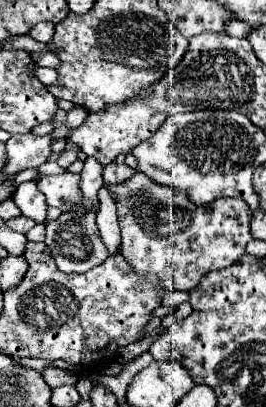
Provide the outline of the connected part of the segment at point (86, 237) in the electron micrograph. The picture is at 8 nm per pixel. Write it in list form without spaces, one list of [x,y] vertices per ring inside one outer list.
[[[87,209],[85,213],[61,213],[55,221],[47,223],[45,243],[55,259],[59,271],[63,273],[85,273],[97,265],[101,265],[109,253],[99,237],[99,229],[95,225],[95,211]]]

